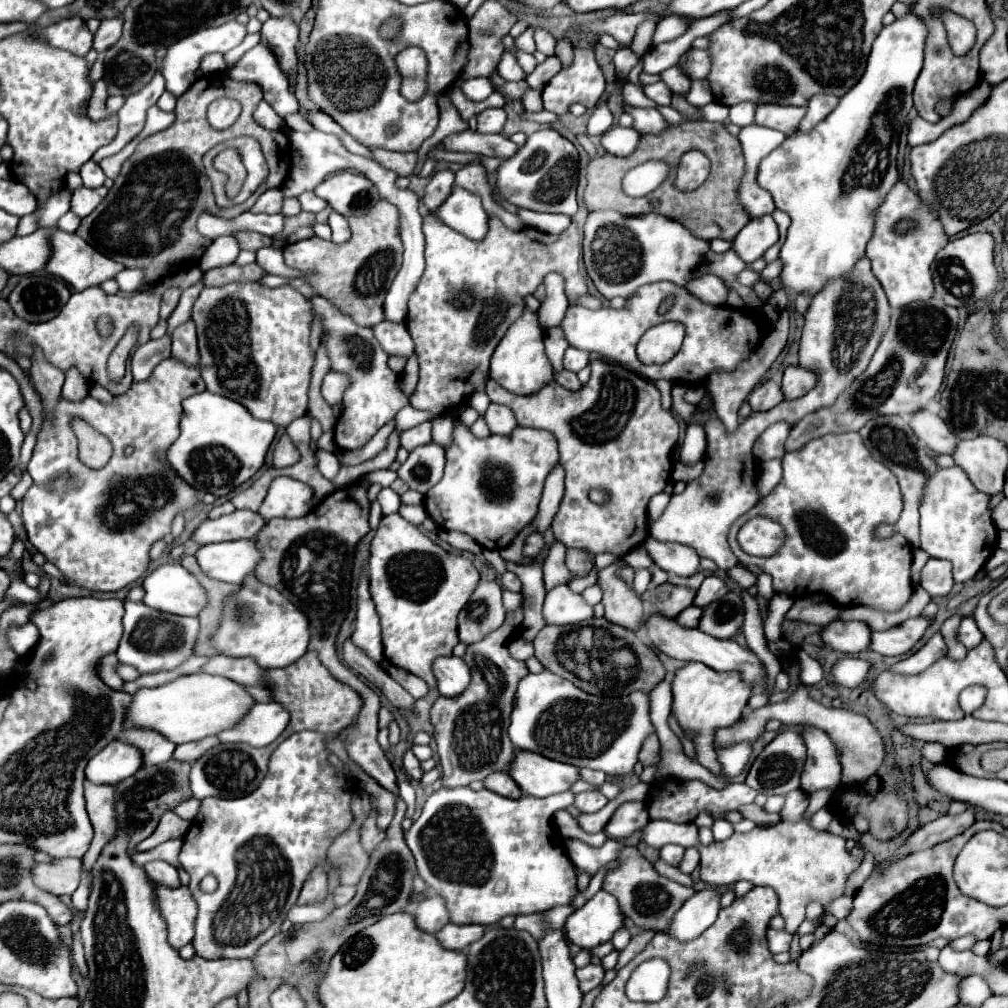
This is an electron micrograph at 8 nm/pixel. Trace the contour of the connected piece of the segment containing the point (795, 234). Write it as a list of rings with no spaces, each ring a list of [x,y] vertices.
[[[911,11],[905,17],[895,19],[893,25],[883,27],[873,43],[863,77],[847,95],[841,97],[837,109],[809,135],[803,135],[801,131],[789,135],[781,143],[781,147],[767,155],[767,159],[763,159],[763,163],[759,165],[757,183],[773,195],[775,207],[791,217],[787,243],[783,243],[779,251],[779,259],[783,263],[779,279],[783,289],[787,289],[789,293],[807,293],[813,297],[827,283],[851,271],[853,265],[865,255],[865,245],[873,237],[875,209],[883,203],[885,195],[899,181],[897,145],[901,129],[907,123],[909,111],[913,109],[911,93],[915,79],[923,67],[925,37],[927,27]]]

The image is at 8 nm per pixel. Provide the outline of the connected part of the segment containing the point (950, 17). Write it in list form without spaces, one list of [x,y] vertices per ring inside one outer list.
[[[943,11],[941,21],[946,25],[948,42],[953,53],[957,56],[966,55],[976,41],[976,31],[972,22],[951,11]]]

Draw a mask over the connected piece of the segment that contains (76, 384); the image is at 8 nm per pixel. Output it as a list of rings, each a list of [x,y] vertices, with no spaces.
[[[71,367],[67,373],[65,373],[65,385],[63,385],[63,397],[65,399],[83,399],[83,395],[89,393],[89,383],[85,377],[81,377],[81,373]]]

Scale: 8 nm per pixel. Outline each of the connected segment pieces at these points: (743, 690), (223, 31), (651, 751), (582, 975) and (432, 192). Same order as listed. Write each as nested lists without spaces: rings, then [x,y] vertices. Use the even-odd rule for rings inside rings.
[[[687,663],[681,667],[673,677],[673,713],[679,719],[679,725],[685,731],[693,733],[695,749],[697,749],[697,761],[709,769],[713,775],[723,777],[721,765],[717,759],[717,753],[713,749],[713,731],[719,727],[733,725],[745,711],[747,701],[751,697],[751,685],[741,681],[739,671],[711,671],[711,667],[703,663]]]
[[[227,21],[219,27],[207,27],[207,29],[199,29],[195,31],[195,35],[189,35],[187,39],[179,39],[179,43],[173,43],[169,49],[167,49],[167,57],[163,59],[163,77],[165,77],[165,83],[167,83],[167,89],[171,93],[175,93],[177,97],[183,95],[195,81],[195,71],[199,69],[199,63],[205,55],[209,53],[227,53],[229,49],[237,47],[243,37],[247,35],[245,31],[245,25],[237,23],[237,21]]]
[[[651,735],[651,739],[647,739],[647,743],[643,743],[643,749],[641,749],[641,753],[639,753],[641,765],[643,765],[643,767],[655,765],[655,763],[659,761],[659,749],[661,749],[661,745],[659,745],[657,735]]]
[[[587,965],[583,969],[577,969],[577,979],[579,979],[579,987],[583,993],[589,993],[591,989],[595,989],[597,985],[601,985],[605,971],[601,965]]]
[[[449,169],[435,171],[431,175],[431,181],[425,187],[425,197],[423,197],[429,211],[435,211],[435,207],[439,207],[439,203],[443,203],[443,199],[447,199],[447,195],[451,193],[453,181],[455,181],[455,173]]]

